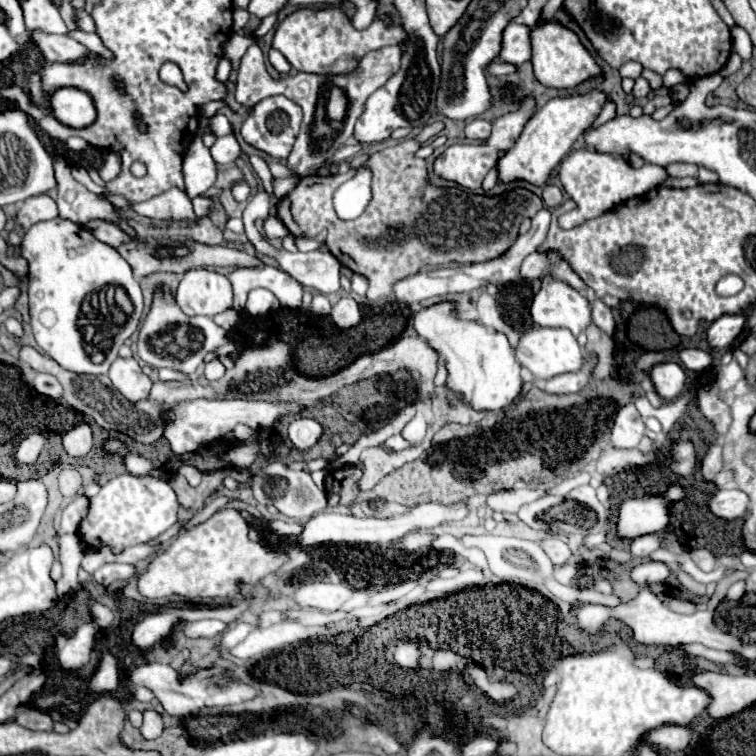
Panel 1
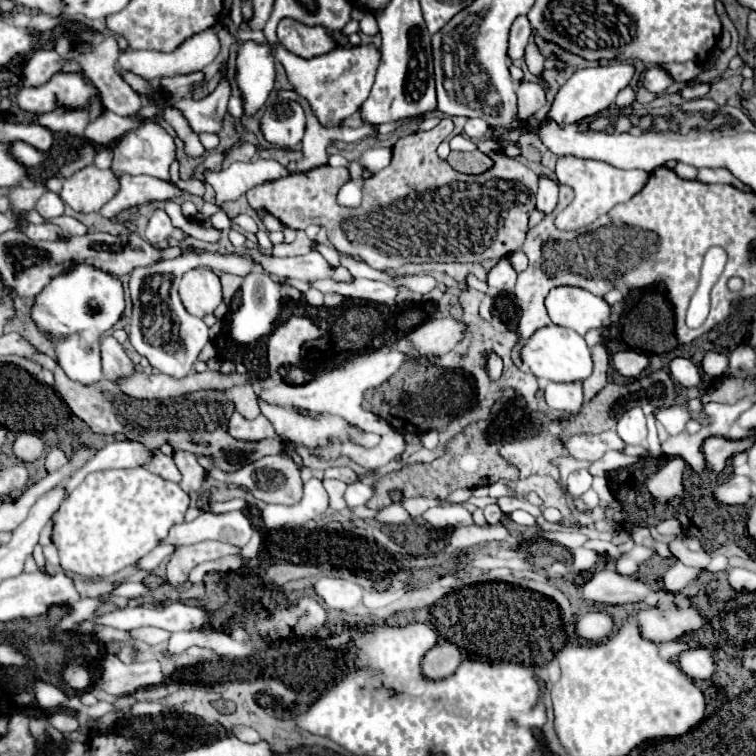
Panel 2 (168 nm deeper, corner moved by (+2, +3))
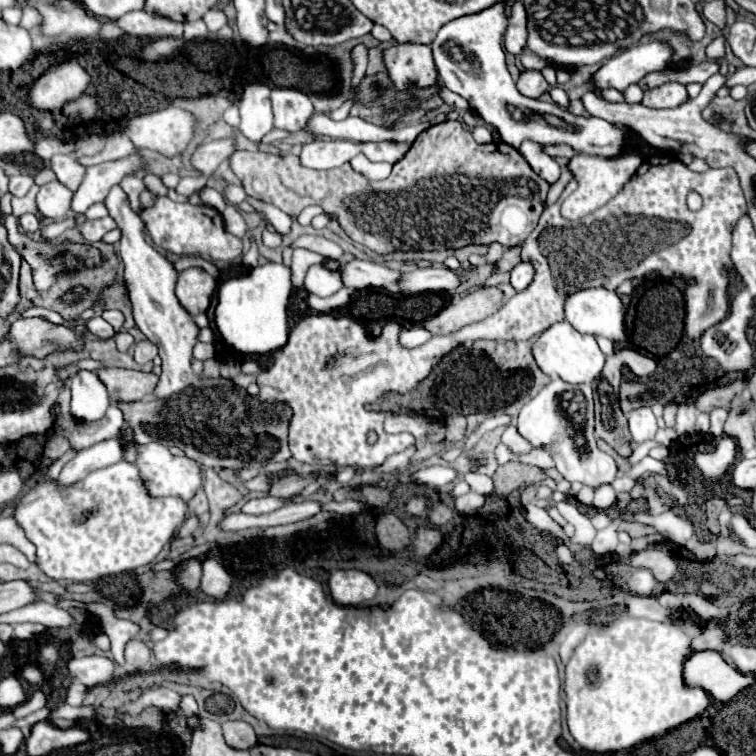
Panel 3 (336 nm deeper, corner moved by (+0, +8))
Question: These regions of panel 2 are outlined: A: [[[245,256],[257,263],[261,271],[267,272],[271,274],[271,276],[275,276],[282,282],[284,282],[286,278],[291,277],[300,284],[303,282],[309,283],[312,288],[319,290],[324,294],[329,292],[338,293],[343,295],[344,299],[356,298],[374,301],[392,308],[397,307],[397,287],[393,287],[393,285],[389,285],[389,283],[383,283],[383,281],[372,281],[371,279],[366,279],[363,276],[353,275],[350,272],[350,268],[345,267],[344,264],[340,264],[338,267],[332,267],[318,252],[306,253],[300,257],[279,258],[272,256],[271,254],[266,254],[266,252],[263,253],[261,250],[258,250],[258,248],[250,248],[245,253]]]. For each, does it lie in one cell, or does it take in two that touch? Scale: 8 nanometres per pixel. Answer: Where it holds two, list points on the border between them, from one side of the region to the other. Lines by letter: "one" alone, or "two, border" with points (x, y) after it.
A: two, border (357, 276), (352, 282), (339, 282), (327, 278), (309, 283)

